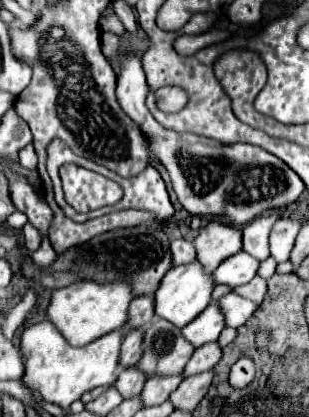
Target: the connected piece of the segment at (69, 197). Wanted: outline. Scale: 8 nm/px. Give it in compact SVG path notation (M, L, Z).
M76 164L61 167L60 178L64 197L77 213L87 213L119 201L119 185Z

